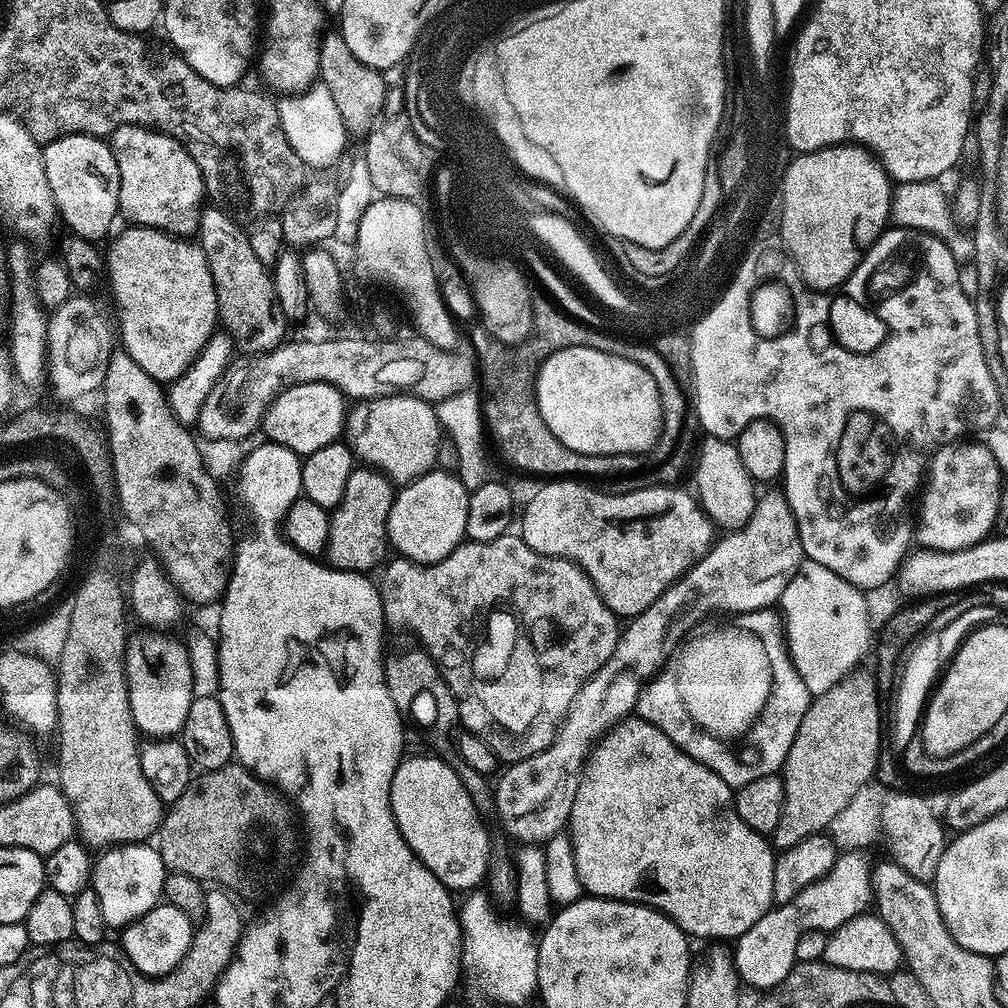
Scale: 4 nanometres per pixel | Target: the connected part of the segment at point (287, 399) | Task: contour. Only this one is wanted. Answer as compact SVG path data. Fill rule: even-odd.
M310 382L290 386L278 393L268 408L266 417L267 439L274 444L286 446L297 456L303 458L314 454L314 450L322 450L322 446L330 446L341 439L340 431L345 431L344 403L346 397L334 386L322 382Z

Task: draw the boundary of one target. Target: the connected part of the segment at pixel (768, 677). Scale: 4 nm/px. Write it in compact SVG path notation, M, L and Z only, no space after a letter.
M759 608L756 612L745 612L737 615L733 620L736 620L733 624L728 624L725 628L716 628L709 636L693 635L687 642L681 643L678 651L669 659L668 663L643 685L640 697L636 700L636 708L641 720L658 726L658 730L662 730L662 734L666 734L666 738L670 738L670 742L674 742L682 751L690 754L690 758L694 758L705 764L710 770L714 770L714 774L718 774L722 778L722 782L726 782L735 790L746 786L746 782L754 782L754 778L771 776L783 769L784 759L790 750L790 742L794 742L794 734L798 734L798 726L814 697L806 690L806 682L802 682L798 670L792 665L791 658L788 657L788 645L782 631L782 620L772 608Z

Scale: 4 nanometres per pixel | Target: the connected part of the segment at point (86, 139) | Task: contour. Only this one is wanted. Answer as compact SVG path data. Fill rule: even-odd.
M63 136L54 142L43 145L46 182L50 182L50 194L56 203L59 219L68 223L69 233L93 242L100 239L112 228L112 219L120 212L120 179L118 162L112 153L111 143L99 136Z

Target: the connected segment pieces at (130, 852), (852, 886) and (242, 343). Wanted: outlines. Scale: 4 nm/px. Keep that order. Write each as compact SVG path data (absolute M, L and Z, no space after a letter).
M125 842L101 852L104 853L95 857L92 866L90 886L98 894L102 918L106 918L109 929L123 930L127 924L142 918L142 914L161 903L166 875L164 859L148 842Z
M841 851L836 857L834 866L818 882L806 886L790 902L776 904L746 934L735 941L734 963L736 973L741 981L752 988L767 990L778 986L786 974L798 962L794 954L794 946L798 946L798 938L806 930L822 930L831 933L839 924L854 916L859 916L869 907L872 895L870 883L870 866L864 862L859 851Z
M208 206L201 211L198 229L198 243L202 254L206 254L206 262L210 266L210 278L214 278L214 294L220 311L218 320L223 329L232 337L233 345L241 353L269 352L285 343L284 323L286 323L286 317L279 302L276 301L276 287L272 281L269 265L263 264L254 255L247 231L243 227L239 228L231 218L233 219L223 207Z

